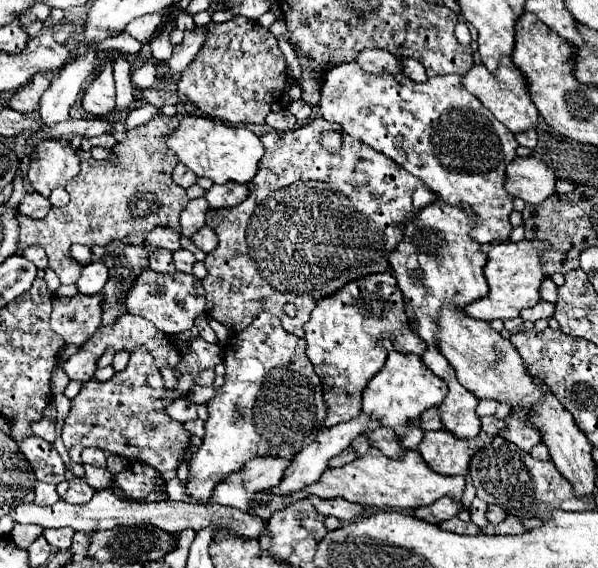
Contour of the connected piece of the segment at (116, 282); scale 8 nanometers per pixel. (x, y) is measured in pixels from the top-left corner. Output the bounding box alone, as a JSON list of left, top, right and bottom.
[101,242,149,326]

